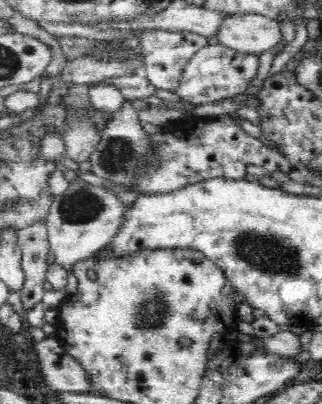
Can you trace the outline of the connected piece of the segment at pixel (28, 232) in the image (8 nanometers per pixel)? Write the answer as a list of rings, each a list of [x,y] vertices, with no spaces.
[[[47,218],[36,220],[16,234],[16,243],[22,250],[22,269],[25,273],[25,283],[19,291],[23,310],[30,311],[42,302],[44,283],[50,255],[47,234]]]

